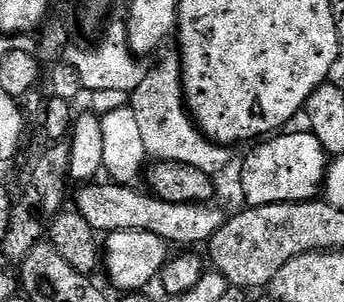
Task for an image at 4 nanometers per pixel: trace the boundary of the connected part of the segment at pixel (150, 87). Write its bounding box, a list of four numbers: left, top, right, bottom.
[131,53,230,175]

